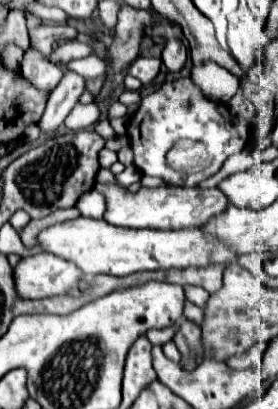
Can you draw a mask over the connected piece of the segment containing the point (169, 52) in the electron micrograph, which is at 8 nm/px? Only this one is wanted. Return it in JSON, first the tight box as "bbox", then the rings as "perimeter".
{"bbox":[162,40,188,72],"perimeter":[[[168,40],[166,48],[162,50],[162,62],[170,72],[178,72],[186,64],[188,52],[180,40]]]}

